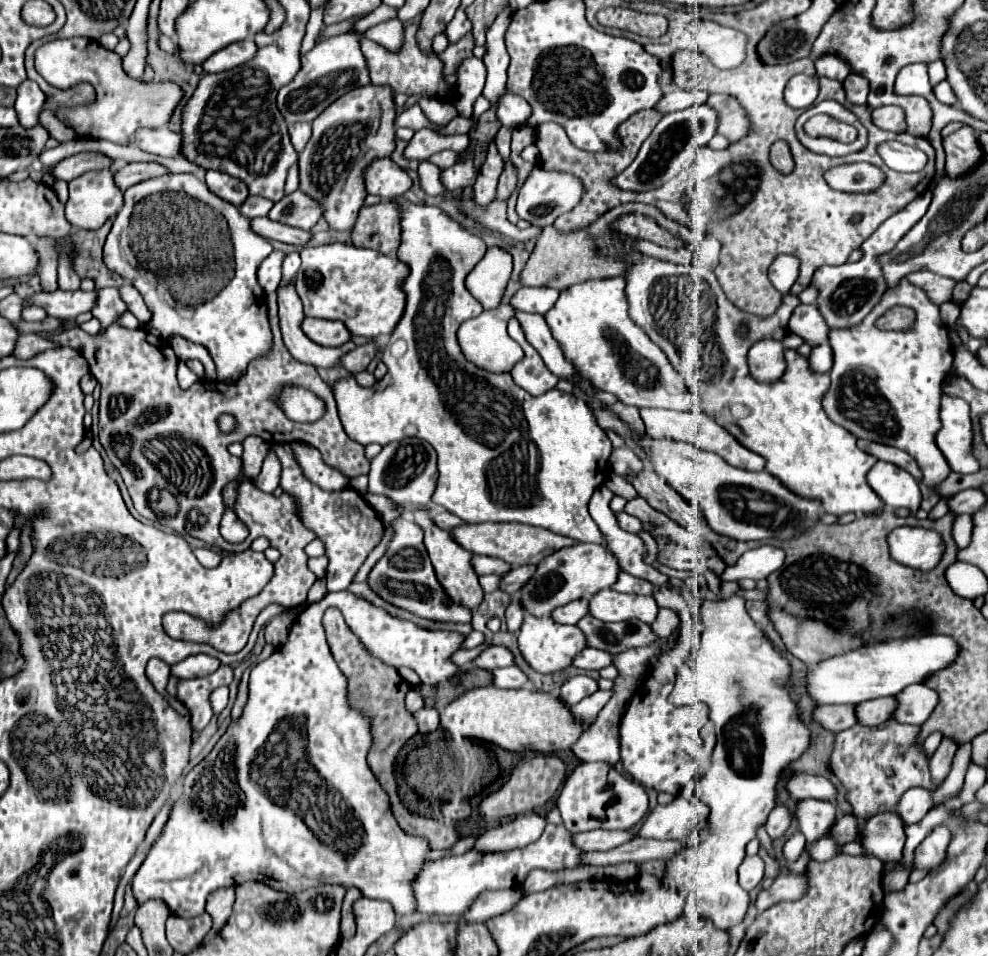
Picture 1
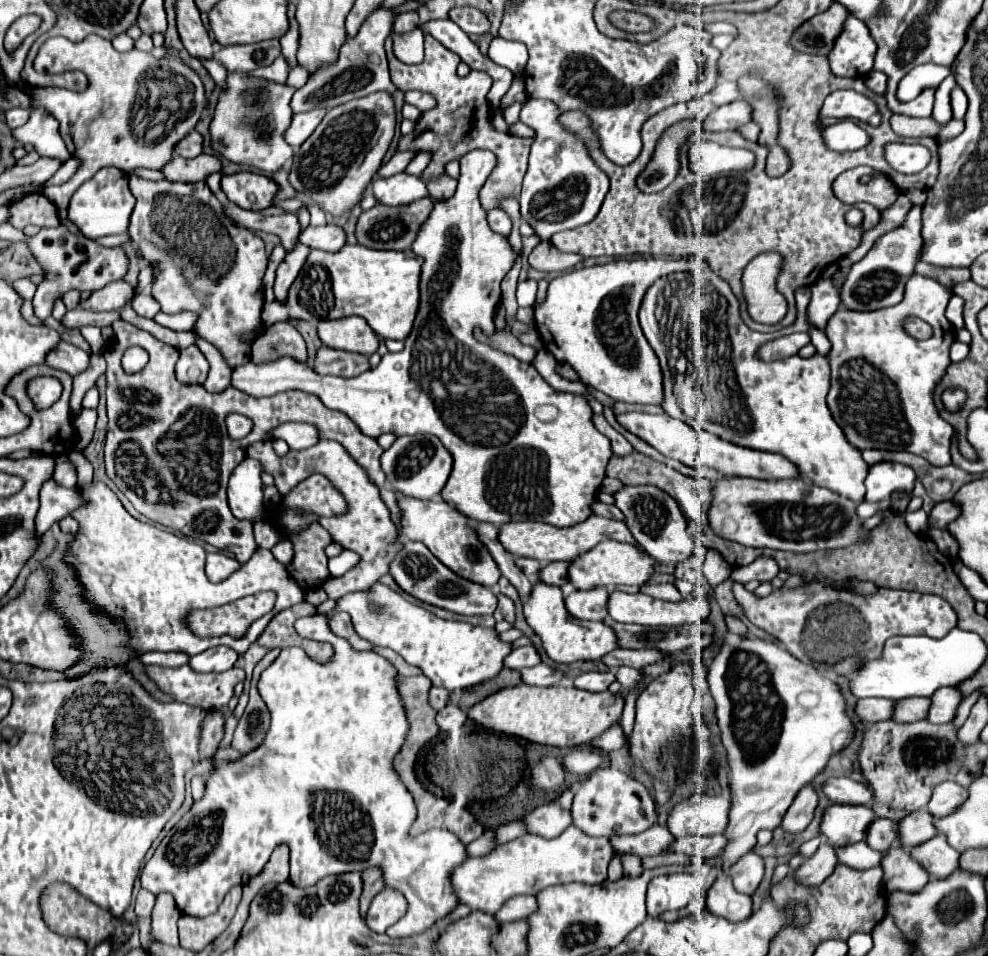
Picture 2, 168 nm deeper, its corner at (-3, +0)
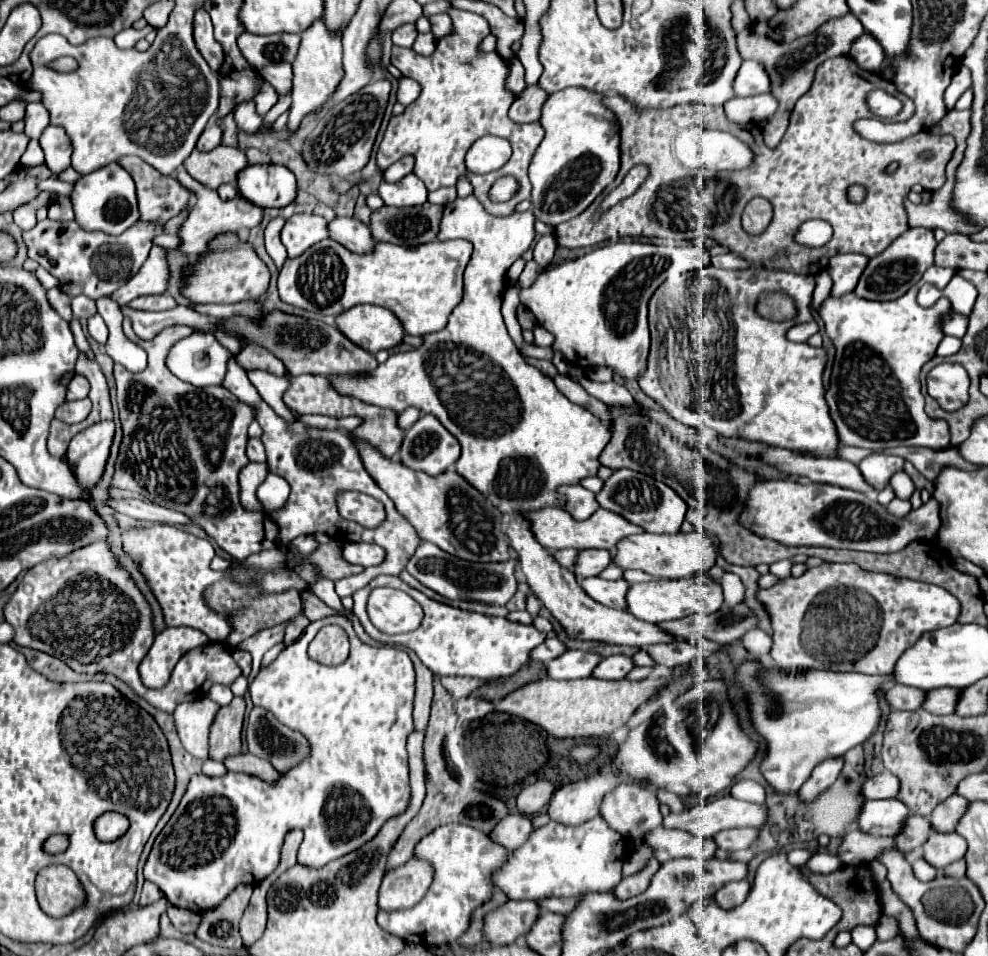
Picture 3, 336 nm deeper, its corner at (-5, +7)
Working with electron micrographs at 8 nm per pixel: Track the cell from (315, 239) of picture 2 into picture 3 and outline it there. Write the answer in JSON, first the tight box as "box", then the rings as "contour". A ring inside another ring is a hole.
{"box":[328,217,374,253],"contour":[[[336,217],[334,221],[328,223],[330,239],[338,241],[352,253],[370,253],[374,247],[374,239],[370,235],[368,225],[360,223],[354,217]]]}

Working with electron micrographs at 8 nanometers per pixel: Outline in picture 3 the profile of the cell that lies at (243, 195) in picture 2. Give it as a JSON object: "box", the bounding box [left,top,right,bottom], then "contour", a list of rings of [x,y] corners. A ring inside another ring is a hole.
{"box":[238,165,296,207],"contour":[[[248,165],[238,173],[238,191],[258,207],[286,207],[296,197],[296,179],[282,165]]]}

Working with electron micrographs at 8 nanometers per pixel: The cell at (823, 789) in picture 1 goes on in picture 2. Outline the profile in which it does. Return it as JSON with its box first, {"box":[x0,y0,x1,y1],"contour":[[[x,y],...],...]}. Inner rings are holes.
{"box":[822,778,874,804],"contour":[[[830,778],[822,790],[830,800],[838,804],[872,804],[874,798],[870,786],[854,782],[850,778]]]}

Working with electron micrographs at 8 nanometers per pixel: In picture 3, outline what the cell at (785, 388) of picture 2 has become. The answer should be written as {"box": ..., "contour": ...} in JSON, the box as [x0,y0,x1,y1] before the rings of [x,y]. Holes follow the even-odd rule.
{"box":[638,265,840,459],"contour":[[[708,265],[708,301],[706,301],[706,309],[708,309],[708,311],[714,311],[714,315],[718,315],[718,331],[722,331],[722,335],[718,335],[718,351],[714,351],[714,363],[702,363],[702,367],[710,367],[710,371],[706,371],[706,375],[694,375],[694,377],[700,381],[700,385],[698,385],[698,387],[700,387],[700,389],[698,389],[698,393],[700,393],[698,397],[700,397],[700,399],[696,399],[696,405],[694,405],[694,393],[696,393],[696,387],[694,387],[694,391],[692,391],[692,405],[676,405],[674,395],[670,395],[670,387],[666,387],[666,383],[662,383],[662,379],[666,379],[666,369],[658,369],[658,359],[662,359],[662,327],[658,327],[658,319],[654,319],[654,317],[650,319],[652,347],[650,347],[650,357],[648,357],[648,369],[646,369],[646,373],[644,373],[644,375],[640,377],[640,381],[638,381],[638,383],[640,383],[640,389],[642,389],[648,397],[652,397],[660,407],[664,407],[674,419],[678,419],[678,421],[684,423],[684,425],[692,425],[692,413],[694,413],[694,409],[696,409],[700,421],[702,421],[706,427],[718,431],[718,433],[724,435],[724,437],[740,437],[740,439],[748,439],[748,441],[762,441],[762,443],[768,443],[768,445],[772,445],[772,447],[788,447],[788,449],[792,449],[792,451],[798,451],[798,453],[804,453],[804,455],[810,455],[810,457],[830,457],[830,459],[838,457],[838,447],[840,447],[838,431],[836,431],[836,427],[834,427],[834,421],[830,419],[828,405],[826,405],[826,399],[824,399],[826,389],[824,389],[824,383],[822,383],[822,373],[824,373],[824,367],[826,367],[826,351],[824,351],[824,349],[810,347],[810,345],[806,345],[806,343],[790,343],[790,341],[786,339],[786,331],[788,331],[792,325],[800,323],[800,321],[802,321],[800,317],[806,317],[806,315],[812,317],[810,303],[812,303],[814,285],[816,285],[816,281],[814,281],[812,275],[796,275],[796,273],[766,271],[766,269],[738,269],[738,271],[726,271],[726,269],[716,269],[716,267]],[[768,285],[782,285],[782,291],[784,291],[784,293],[788,293],[790,297],[798,297],[798,321],[794,319],[794,321],[774,323],[774,321],[768,321],[768,319],[762,319],[762,317],[756,315],[754,303],[756,303],[756,299],[758,299],[758,293],[762,293],[764,289],[768,289]]]}

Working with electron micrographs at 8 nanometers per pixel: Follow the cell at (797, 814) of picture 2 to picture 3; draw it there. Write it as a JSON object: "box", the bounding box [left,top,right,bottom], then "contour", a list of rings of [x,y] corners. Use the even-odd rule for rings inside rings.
{"box":[798,759,842,799],"contour":[[[828,759],[820,763],[812,771],[810,779],[800,787],[798,795],[802,795],[802,799],[816,799],[822,791],[826,791],[826,787],[830,787],[836,781],[840,769],[842,769],[842,759]]]}

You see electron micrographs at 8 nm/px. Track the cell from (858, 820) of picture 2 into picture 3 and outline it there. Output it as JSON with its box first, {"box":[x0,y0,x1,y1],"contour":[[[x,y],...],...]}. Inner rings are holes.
{"box":[856,799,908,835],"contour":[[[898,799],[864,801],[856,823],[858,829],[866,831],[868,835],[896,835],[900,833],[908,815],[908,807]]]}

